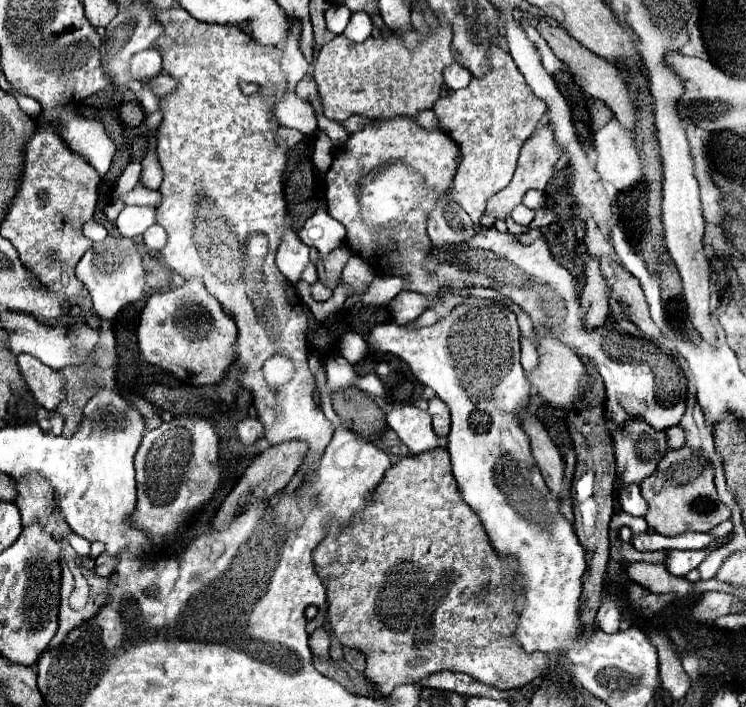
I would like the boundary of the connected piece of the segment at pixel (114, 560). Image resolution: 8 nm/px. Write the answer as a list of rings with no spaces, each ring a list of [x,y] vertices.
[[[102,552],[94,562],[96,562],[94,572],[98,576],[106,576],[108,578],[116,570],[116,566],[118,566],[118,556],[110,556],[108,552]]]

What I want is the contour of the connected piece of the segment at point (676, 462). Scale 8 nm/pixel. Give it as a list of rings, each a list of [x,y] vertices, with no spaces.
[[[682,446],[680,450],[668,450],[664,460],[658,464],[658,472],[640,482],[640,492],[648,502],[648,512],[644,516],[648,528],[664,536],[710,532],[714,526],[730,518],[730,510],[716,496],[708,458],[698,450],[690,450],[688,446]]]

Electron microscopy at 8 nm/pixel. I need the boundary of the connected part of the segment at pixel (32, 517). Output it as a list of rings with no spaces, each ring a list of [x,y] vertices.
[[[24,476],[16,482],[16,500],[14,504],[20,510],[22,526],[40,524],[44,530],[48,528],[48,520],[54,508],[54,488],[42,476]]]

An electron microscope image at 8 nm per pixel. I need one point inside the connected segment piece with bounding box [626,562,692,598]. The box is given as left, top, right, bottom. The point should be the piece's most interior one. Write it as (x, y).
(653, 576)

